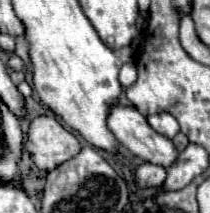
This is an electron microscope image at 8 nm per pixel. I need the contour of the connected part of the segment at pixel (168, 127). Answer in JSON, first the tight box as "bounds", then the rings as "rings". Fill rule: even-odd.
{"bounds":[149,113,179,139],"rings":[[[155,113],[149,115],[149,125],[167,139],[173,139],[179,133],[179,123],[171,113]]]}

